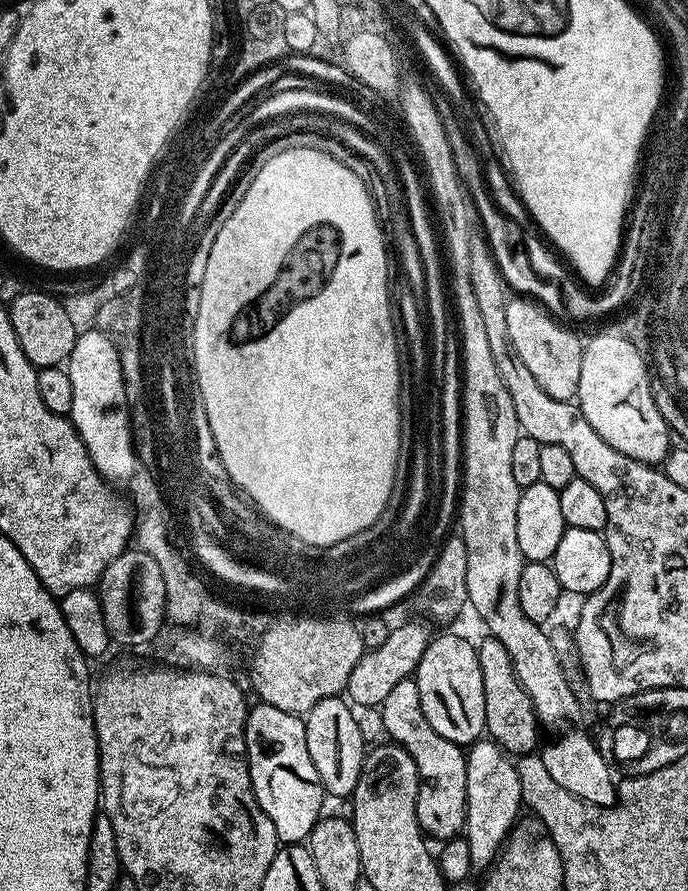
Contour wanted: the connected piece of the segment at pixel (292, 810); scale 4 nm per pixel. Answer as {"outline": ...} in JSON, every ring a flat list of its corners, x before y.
{"outline":[[263,702,253,703,248,709,248,717,244,723,244,751,256,801,268,815,270,822,274,822,277,841,284,846,307,841,317,820,321,819,320,807,323,806,324,800,326,801,326,793,318,778,318,770,314,770,314,762,310,762,310,750,306,750,304,720,297,713,278,710,278,706]]}

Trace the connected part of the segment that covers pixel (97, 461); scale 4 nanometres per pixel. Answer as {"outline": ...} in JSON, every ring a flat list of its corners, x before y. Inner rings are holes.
{"outline":[[87,330,77,335,66,367,74,386,74,410,70,417,86,446,92,465,109,482,128,482,134,473,137,454,132,443,132,422,128,414,128,394,124,388,119,350,104,331]]}

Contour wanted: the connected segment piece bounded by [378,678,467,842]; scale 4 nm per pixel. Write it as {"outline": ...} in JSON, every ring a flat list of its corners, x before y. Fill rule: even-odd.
{"outline":[[409,678,398,682,390,694,386,694,384,703,379,705,380,720,389,732,391,739,400,747,406,749,410,758,420,771,421,781,436,787,436,804,421,802,416,805,416,817,421,829,429,837,437,836,440,842,447,842,461,835,465,827,465,812,467,810,467,762,466,752,463,747,446,738,442,738,426,722,426,714,422,714,422,702,418,698,418,686,415,679]]}

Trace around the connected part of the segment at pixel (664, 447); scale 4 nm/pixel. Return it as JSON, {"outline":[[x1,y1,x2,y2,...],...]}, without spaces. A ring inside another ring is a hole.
{"outline":[[593,335,590,340,584,344,582,374,576,391,586,422,590,422,614,450,644,464,659,465,668,458,670,429,659,412,658,398,648,381,645,353,634,350,634,346,624,339,602,341,598,335]]}

